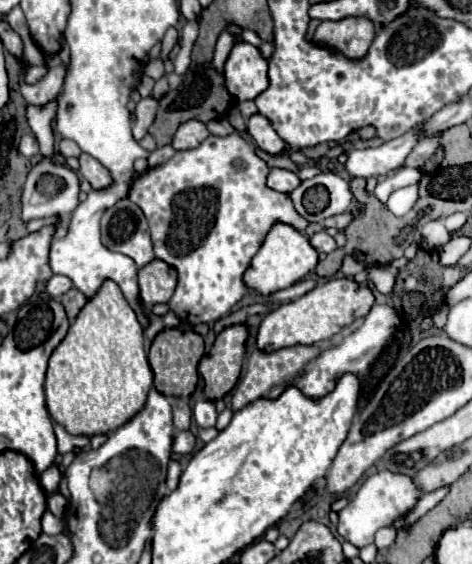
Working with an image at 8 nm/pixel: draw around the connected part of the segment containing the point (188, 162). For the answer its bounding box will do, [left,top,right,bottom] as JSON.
[127,133,309,325]

